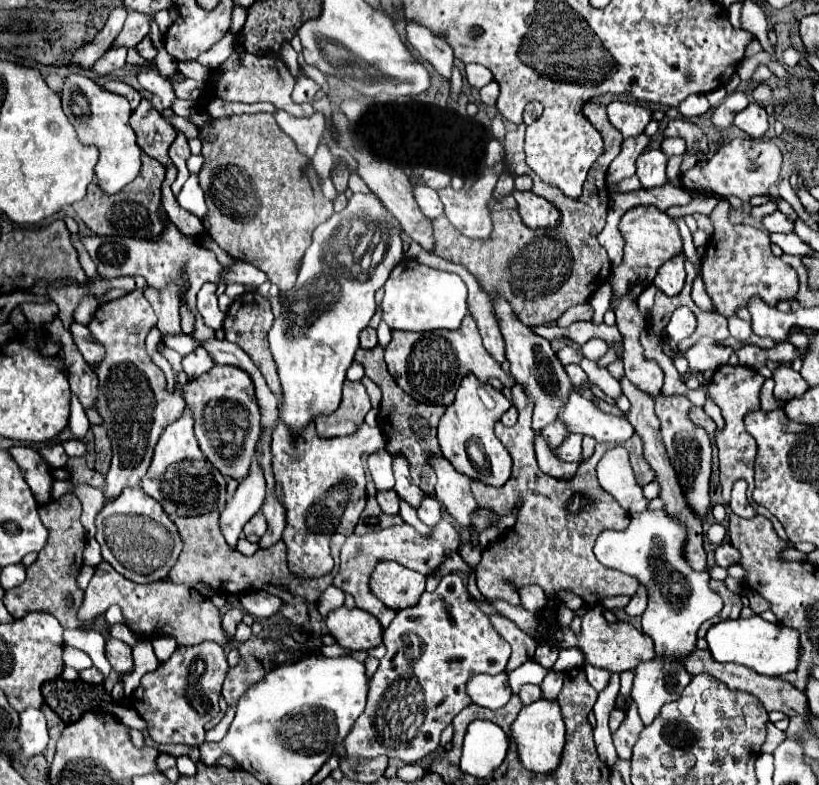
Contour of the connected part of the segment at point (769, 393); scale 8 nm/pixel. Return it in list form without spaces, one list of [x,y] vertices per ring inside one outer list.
[[[765,379],[763,387],[761,387],[761,409],[763,411],[771,411],[771,409],[783,407],[779,401],[773,399],[773,385],[775,385],[773,379]]]

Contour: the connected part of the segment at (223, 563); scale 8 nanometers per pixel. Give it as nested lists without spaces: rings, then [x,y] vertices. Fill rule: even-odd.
[[[217,511],[199,517],[175,517],[173,523],[177,525],[185,545],[181,557],[177,559],[177,565],[173,565],[173,569],[169,571],[169,579],[173,583],[185,583],[191,587],[197,581],[203,581],[215,593],[241,593],[245,589],[263,589],[285,601],[281,613],[293,623],[293,627],[311,633],[311,637],[321,637],[321,615],[317,611],[317,599],[331,585],[337,569],[311,579],[293,575],[287,567],[287,547],[283,541],[269,549],[259,549],[253,557],[245,557],[239,551],[233,551],[223,539]]]

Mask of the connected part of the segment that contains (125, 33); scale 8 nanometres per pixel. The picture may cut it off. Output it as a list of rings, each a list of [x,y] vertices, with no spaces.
[[[129,11],[127,21],[121,29],[121,37],[117,37],[117,41],[113,41],[113,45],[127,45],[127,49],[137,47],[137,43],[149,33],[149,19],[143,13],[137,11]]]

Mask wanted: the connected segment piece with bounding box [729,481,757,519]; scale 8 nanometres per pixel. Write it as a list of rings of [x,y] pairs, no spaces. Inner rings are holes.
[[[737,481],[737,483],[733,485],[733,491],[731,491],[731,503],[729,503],[729,507],[731,507],[731,511],[733,511],[735,515],[739,515],[739,517],[743,517],[743,519],[753,519],[753,517],[757,515],[757,511],[755,511],[755,509],[751,507],[751,503],[747,501],[745,491],[747,491],[747,483],[745,483],[745,481]]]

